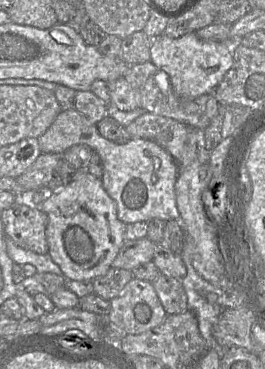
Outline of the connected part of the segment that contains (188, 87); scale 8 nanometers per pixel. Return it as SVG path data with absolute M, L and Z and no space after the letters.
M195 33L179 38L162 34L151 39L150 61L168 74L174 92L182 99L213 92L233 65L232 42L206 41Z

